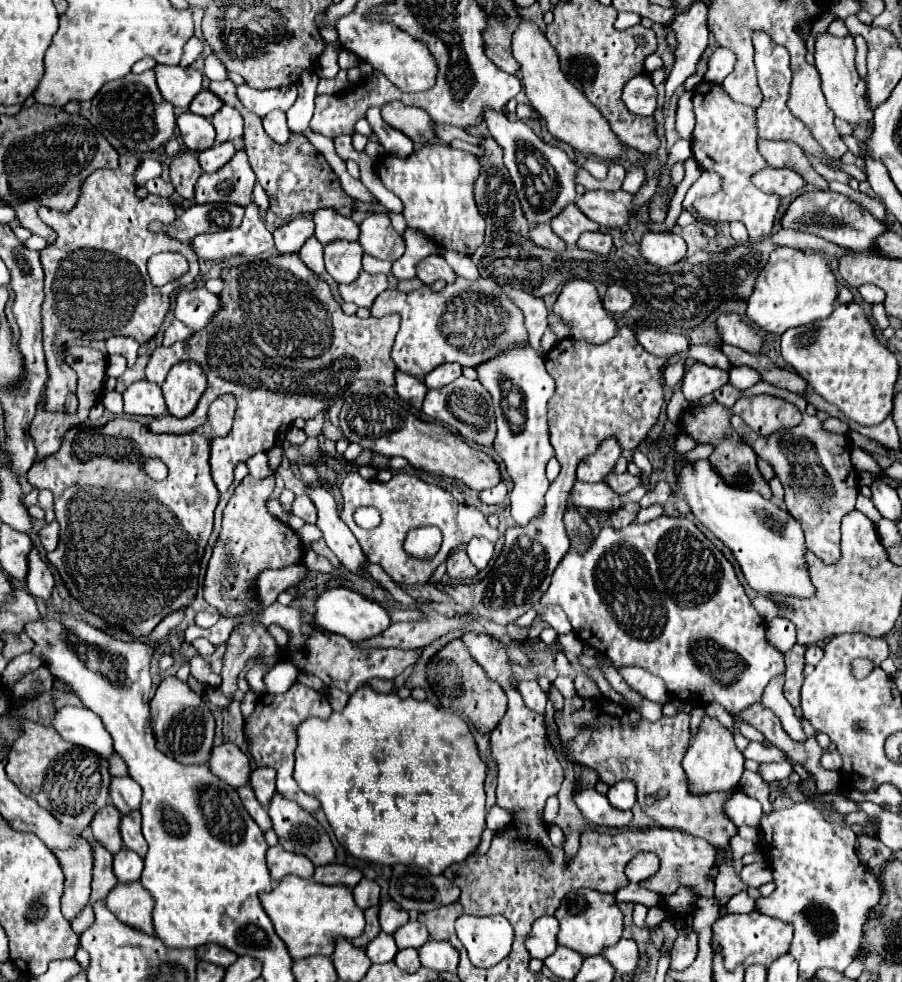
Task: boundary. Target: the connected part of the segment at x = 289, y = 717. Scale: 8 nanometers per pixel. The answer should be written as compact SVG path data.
M295 683L291 685L291 689L283 695L271 695L265 693L261 697L257 697L257 705L255 711L245 719L245 737L247 737L247 751L253 757L257 767L273 767L277 771L277 791L299 803L303 809L307 809L309 813L315 813L319 809L319 801L307 793L303 793L299 789L299 785L293 779L293 751L297 745L297 737L295 737L295 729L299 723L303 723L307 717L323 717L327 719L333 713L329 701L325 695Z

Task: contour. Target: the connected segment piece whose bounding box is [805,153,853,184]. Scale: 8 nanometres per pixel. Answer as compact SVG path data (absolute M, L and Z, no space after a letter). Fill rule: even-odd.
M805 153L805 156L809 159L811 166L822 175L826 181L841 181L842 183L848 184L850 179L853 177L843 171L835 171L823 165L817 158Z

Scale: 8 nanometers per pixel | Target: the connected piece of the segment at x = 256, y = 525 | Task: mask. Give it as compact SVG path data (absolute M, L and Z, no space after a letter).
M275 445L267 452L271 474L263 481L255 481L247 475L235 489L223 511L223 527L219 539L213 547L213 555L205 575L205 591L203 597L209 605L213 605L219 615L227 619L241 619L245 613L261 613L265 607L257 599L255 579L265 569L279 569L299 563L305 557L303 543L299 535L277 517L267 511L267 501L275 487L274 474L281 464L280 445Z

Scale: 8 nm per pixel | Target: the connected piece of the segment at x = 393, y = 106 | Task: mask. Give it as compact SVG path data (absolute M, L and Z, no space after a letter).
M391 101L383 105L381 115L391 127L405 133L417 147L435 139L435 123L419 107L409 107L401 101Z

